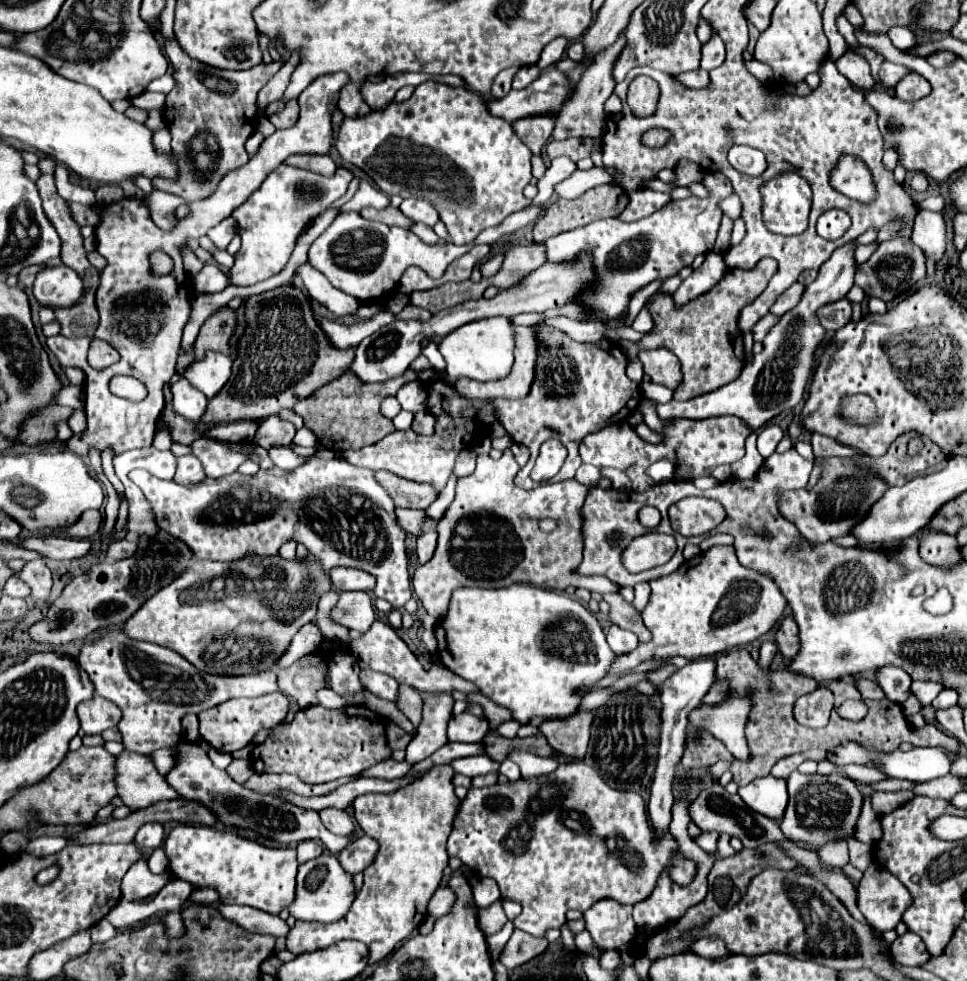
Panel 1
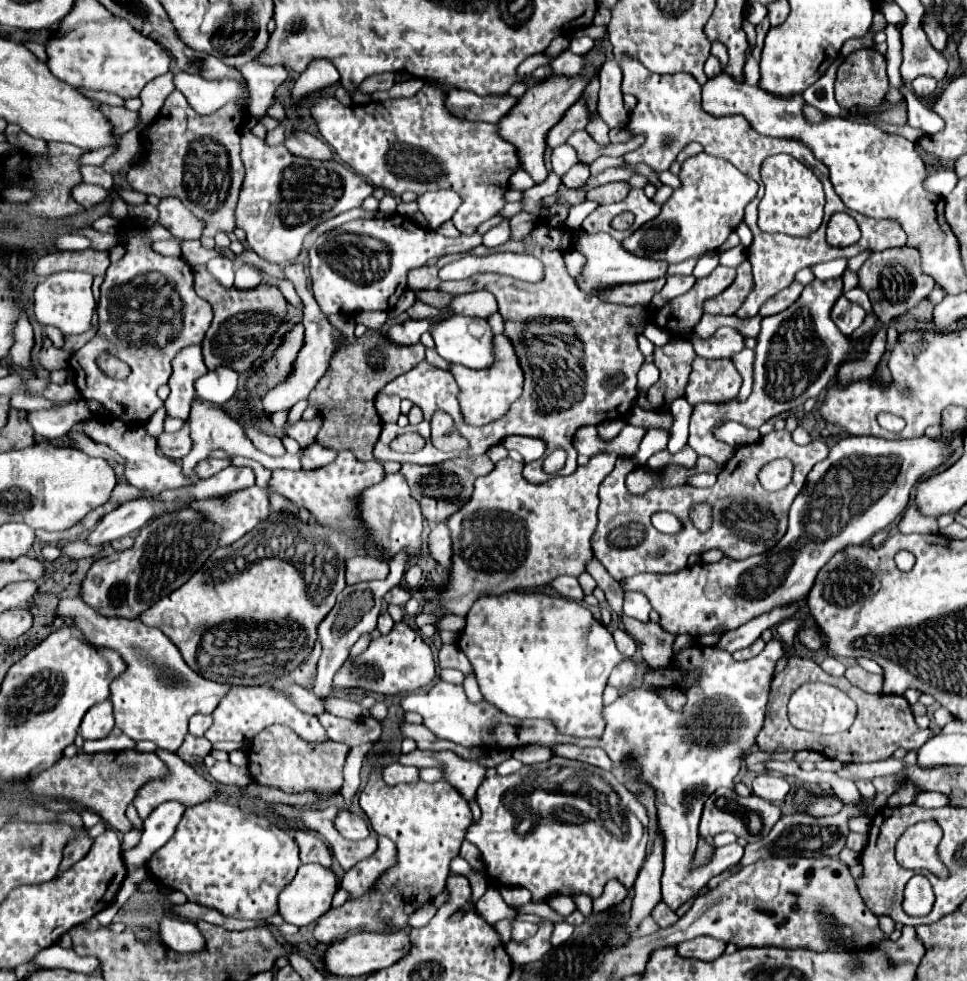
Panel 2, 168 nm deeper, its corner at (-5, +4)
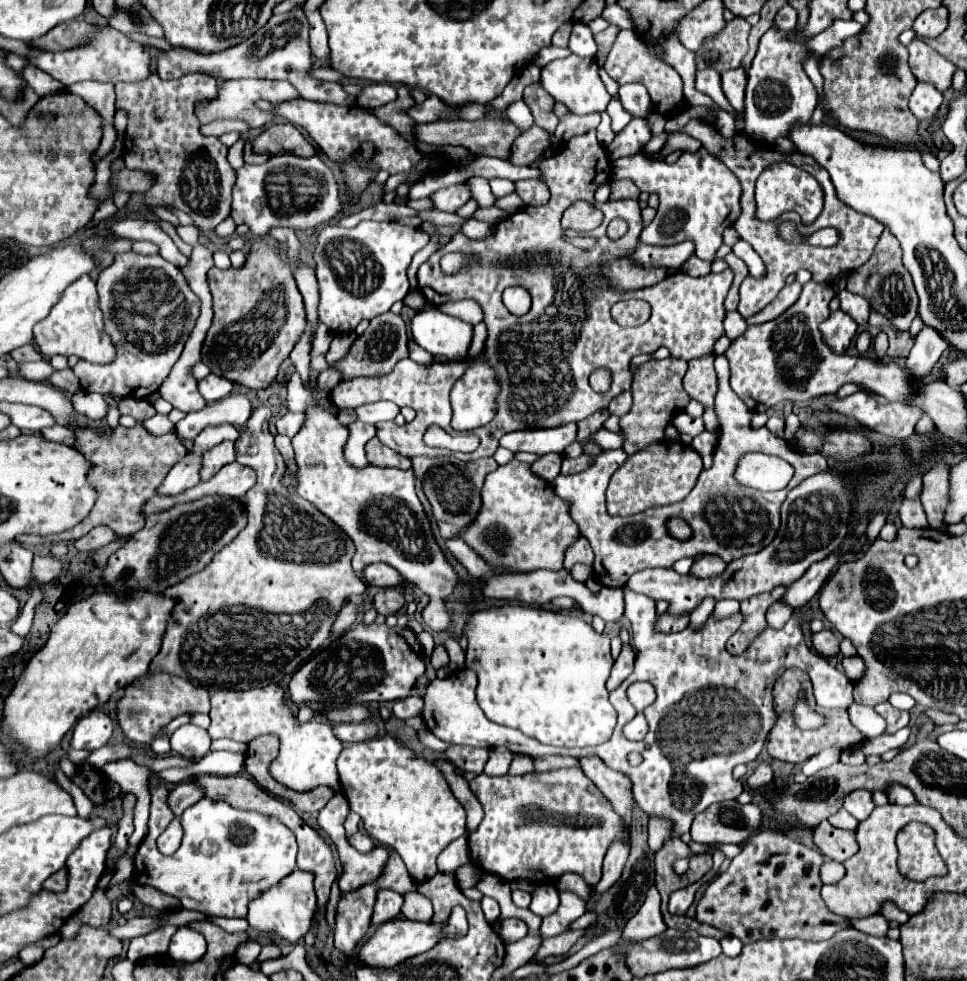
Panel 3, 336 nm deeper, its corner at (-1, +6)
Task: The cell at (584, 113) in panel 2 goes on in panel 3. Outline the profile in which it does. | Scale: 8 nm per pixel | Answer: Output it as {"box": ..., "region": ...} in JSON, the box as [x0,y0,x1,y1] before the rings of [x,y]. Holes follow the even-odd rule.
{"box":[509,127,549,165],"region":[[[531,127],[529,131],[521,133],[511,149],[509,161],[513,165],[531,165],[535,163],[539,157],[543,157],[545,149],[549,145],[549,135],[547,131],[543,131],[541,127]]]}

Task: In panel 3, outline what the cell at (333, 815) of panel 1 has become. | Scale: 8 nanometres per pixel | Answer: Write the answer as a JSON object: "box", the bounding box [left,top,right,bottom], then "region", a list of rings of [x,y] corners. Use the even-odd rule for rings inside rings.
{"box":[349,833,375,853],"region":[[[355,833],[353,837],[349,837],[349,843],[351,843],[357,851],[361,851],[361,853],[367,853],[367,851],[373,851],[373,849],[375,849],[373,839],[371,839],[369,835],[363,835],[363,833]]]}

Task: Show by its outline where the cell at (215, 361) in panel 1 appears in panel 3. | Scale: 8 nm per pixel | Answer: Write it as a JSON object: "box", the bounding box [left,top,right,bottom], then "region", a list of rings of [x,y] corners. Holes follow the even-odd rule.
{"box":[199,373,233,403],"region":[[[213,373],[209,377],[205,377],[203,381],[199,381],[199,391],[201,391],[201,395],[205,397],[207,403],[223,399],[225,395],[231,393],[231,389],[233,389],[231,381],[223,379],[219,375],[213,375]]]}

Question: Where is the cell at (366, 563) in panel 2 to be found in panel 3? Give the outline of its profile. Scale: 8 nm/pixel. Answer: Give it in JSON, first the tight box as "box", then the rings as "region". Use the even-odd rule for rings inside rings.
{"box":[363,563,405,587],"region":[[[373,563],[363,571],[363,579],[375,587],[399,587],[405,579],[387,563]]]}

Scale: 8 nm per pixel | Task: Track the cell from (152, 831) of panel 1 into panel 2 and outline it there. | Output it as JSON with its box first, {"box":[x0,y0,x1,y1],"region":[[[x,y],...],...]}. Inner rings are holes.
{"box":[123,801,185,866],"region":[[[177,801],[161,803],[143,823],[143,833],[137,846],[123,854],[129,865],[144,866],[147,857],[155,853],[155,849],[161,849],[167,839],[171,839],[171,833],[175,833],[175,825],[179,823],[185,807]]]}

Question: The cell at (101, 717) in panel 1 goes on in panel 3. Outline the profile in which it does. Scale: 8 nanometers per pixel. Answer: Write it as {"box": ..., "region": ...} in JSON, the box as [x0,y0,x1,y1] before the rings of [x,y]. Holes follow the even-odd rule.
{"box":[71,711,113,751],"region":[[[91,711],[85,717],[81,717],[73,729],[71,747],[73,749],[87,749],[95,751],[109,743],[113,733],[111,719],[101,711]]]}

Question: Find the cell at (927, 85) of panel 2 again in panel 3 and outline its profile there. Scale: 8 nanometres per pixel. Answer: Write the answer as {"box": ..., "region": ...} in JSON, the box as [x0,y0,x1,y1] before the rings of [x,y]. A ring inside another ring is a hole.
{"box":[909,83,943,123],"region":[[[917,83],[911,99],[909,99],[909,109],[921,123],[931,123],[939,109],[943,105],[943,95],[931,85],[931,83]]]}

